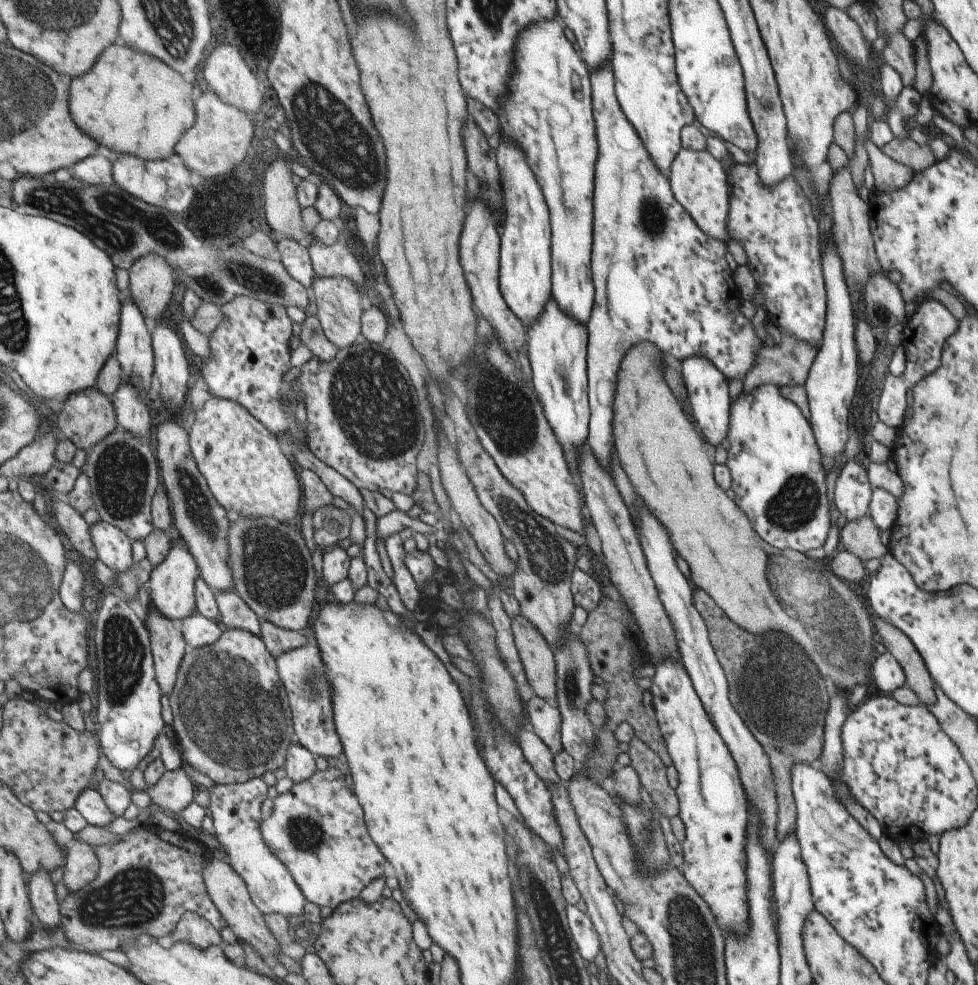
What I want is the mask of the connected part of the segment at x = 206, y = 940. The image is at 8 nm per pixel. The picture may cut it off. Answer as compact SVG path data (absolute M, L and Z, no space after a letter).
M190 911L179 918L171 937L170 941L187 941L199 949L218 945L221 941L218 931L207 920Z

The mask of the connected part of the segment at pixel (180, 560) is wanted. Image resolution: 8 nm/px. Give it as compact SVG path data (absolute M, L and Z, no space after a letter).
M183 540L177 544L170 544L165 559L150 570L149 581L146 583L149 600L153 608L162 616L171 619L178 625L179 620L186 618L194 610L194 583L200 576L196 563L188 552Z

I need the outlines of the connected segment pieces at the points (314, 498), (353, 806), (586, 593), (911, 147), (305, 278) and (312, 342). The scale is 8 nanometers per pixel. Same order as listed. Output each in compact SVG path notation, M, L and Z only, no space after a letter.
M303 468L297 473L299 474L299 482L301 482L299 517L301 517L304 512L313 515L316 509L331 505L331 494L314 472Z
M337 768L316 771L310 778L293 783L285 794L272 800L271 813L258 825L264 846L287 870L307 902L317 907L335 906L359 898L361 890L383 875L383 856L367 836L359 802L349 792L344 775Z
M576 567L574 568L570 579L574 607L578 606L586 613L592 612L602 598L599 588L600 584L592 574L587 575Z
M909 137L901 138L901 140L892 138L887 144L883 144L879 150L891 160L911 168L913 173L925 170L935 161L928 144L921 144L920 146Z
M278 238L277 252L281 257L280 264L285 268L290 278L309 290L314 280L314 273L308 256L308 248L296 241Z
M307 315L301 324L301 334L298 336L313 354L313 357L323 363L334 360L337 348L325 338L316 316Z

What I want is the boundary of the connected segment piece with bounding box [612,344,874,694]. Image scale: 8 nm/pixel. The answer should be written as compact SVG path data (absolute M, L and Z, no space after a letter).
M637 344L637 348L631 348L623 360L621 360L621 366L619 366L619 372L617 372L617 392L615 392L615 400L613 400L613 421L612 421L612 436L614 441L615 452L619 459L619 466L621 470L627 475L631 487L642 506L645 506L657 520L659 524L665 528L667 536L669 536L669 542L673 544L675 552L687 562L689 566L689 583L694 585L694 588L703 590L706 596L709 596L713 603L725 614L728 620L731 620L737 627L745 630L751 635L763 635L770 631L776 631L782 633L785 637L789 638L795 645L799 644L803 648L804 654L808 660L814 665L816 672L819 674L821 680L824 681L824 685L827 686L829 692L833 693L847 693L849 694L855 685L863 685L868 682L868 675L870 674L870 660L874 655L872 633L874 632L874 626L869 620L871 616L867 615L867 610L863 606L860 597L849 590L847 582L839 579L830 572L830 568L827 566L827 561L815 562L814 560L807 559L803 553L793 551L792 549L780 550L771 547L767 542L763 542L753 527L751 526L745 513L736 506L736 504L725 495L724 490L721 490L717 484L715 484L712 477L712 468L714 464L711 464L705 456L703 442L698 436L697 428L694 428L693 424L683 416L681 412L682 407L679 402L673 397L673 394L669 391L669 388L665 386L664 375L661 372L661 366L659 366L659 360L661 360L661 354L651 346L651 344Z

